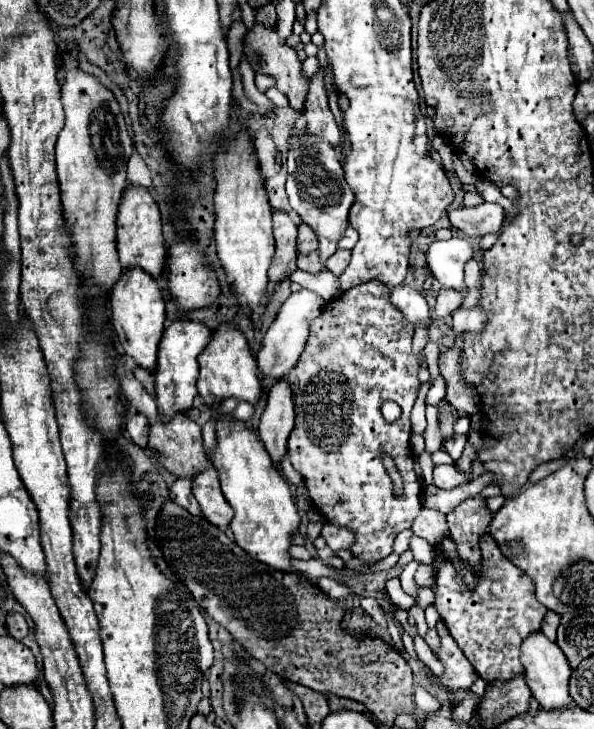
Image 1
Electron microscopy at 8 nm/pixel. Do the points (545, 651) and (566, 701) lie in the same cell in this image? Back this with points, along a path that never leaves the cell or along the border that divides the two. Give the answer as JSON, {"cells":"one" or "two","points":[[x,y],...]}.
{"cells":"one","points":[[552,676]]}

